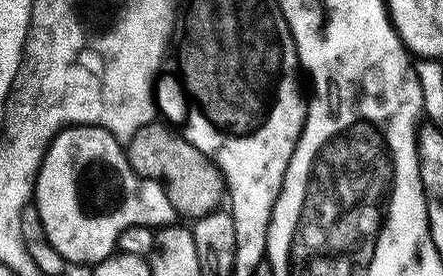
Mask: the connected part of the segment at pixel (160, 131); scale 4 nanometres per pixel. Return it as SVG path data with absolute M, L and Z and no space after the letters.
M153 123L142 127L126 141L130 167L146 179L156 181L166 191L166 199L181 218L195 219L217 212L226 201L226 184L220 168L207 153L198 151L175 128Z

